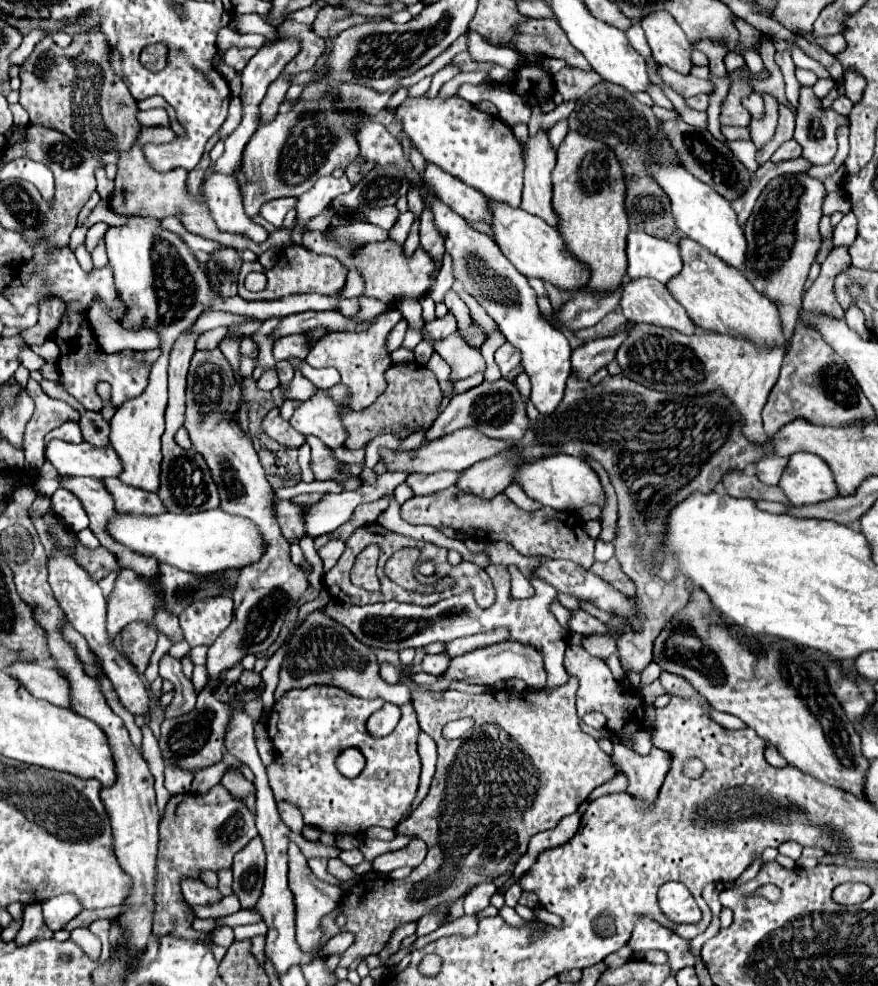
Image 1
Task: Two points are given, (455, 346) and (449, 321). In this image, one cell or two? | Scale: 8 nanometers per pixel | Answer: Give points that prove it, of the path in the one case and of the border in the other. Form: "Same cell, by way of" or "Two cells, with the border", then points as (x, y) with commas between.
Two cells, with the border (431, 340), (443, 340), (444, 338), (447, 338), (454, 332), (459, 331)

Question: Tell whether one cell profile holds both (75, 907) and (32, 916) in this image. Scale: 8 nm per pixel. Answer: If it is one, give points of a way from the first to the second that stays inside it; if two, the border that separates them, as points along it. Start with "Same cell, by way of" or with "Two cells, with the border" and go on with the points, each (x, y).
Two cells, with the border (42, 903), (44, 922), (48, 925), (48, 928), (50, 928), (50, 930), (53, 930), (54, 932)

